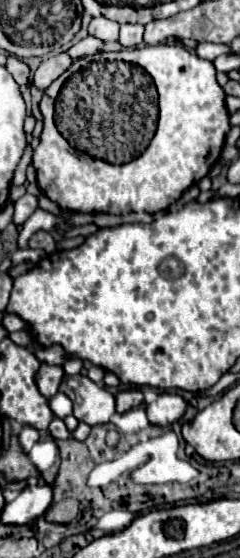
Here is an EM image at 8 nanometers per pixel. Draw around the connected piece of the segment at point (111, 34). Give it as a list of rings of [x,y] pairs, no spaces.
[[[103,16],[93,18],[93,20],[89,22],[89,28],[87,28],[87,30],[89,30],[91,36],[101,38],[101,40],[105,40],[105,42],[117,40],[117,36],[119,36],[119,24],[117,24],[117,22],[111,22],[111,20],[103,18]]]

